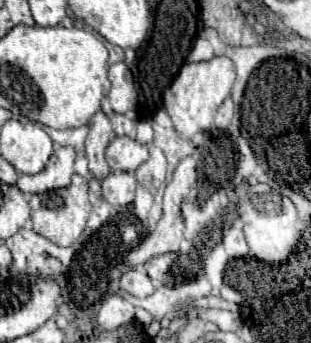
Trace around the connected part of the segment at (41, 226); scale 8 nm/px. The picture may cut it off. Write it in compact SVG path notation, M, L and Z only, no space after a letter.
M73 175L73 181L69 187L47 191L41 195L31 195L29 205L31 205L33 231L37 235L53 241L59 247L69 247L83 233L85 223L91 213L91 203L89 203L89 195L87 195L87 179L81 175Z

